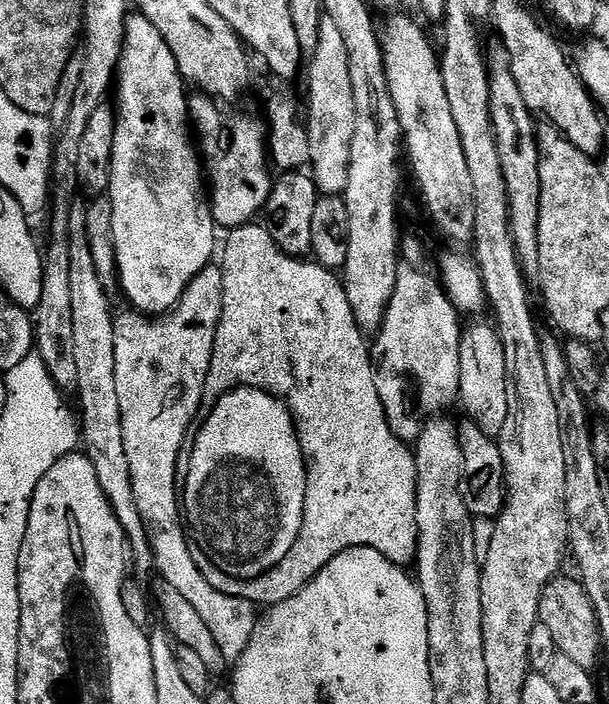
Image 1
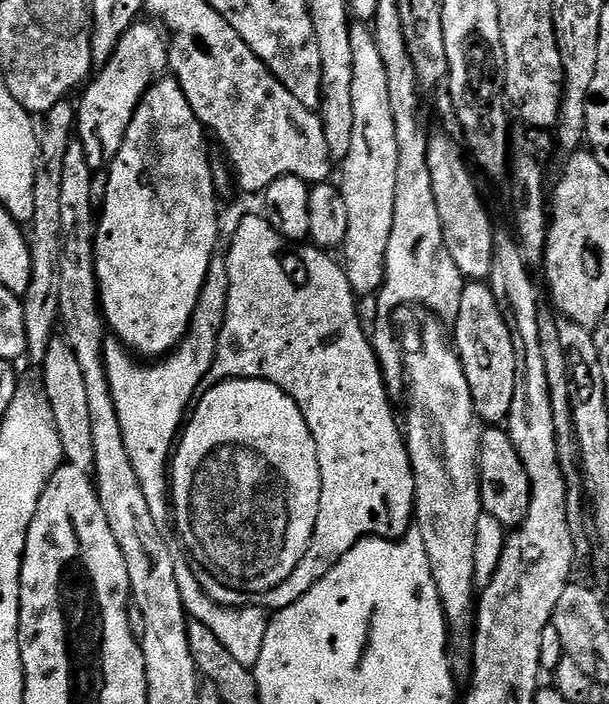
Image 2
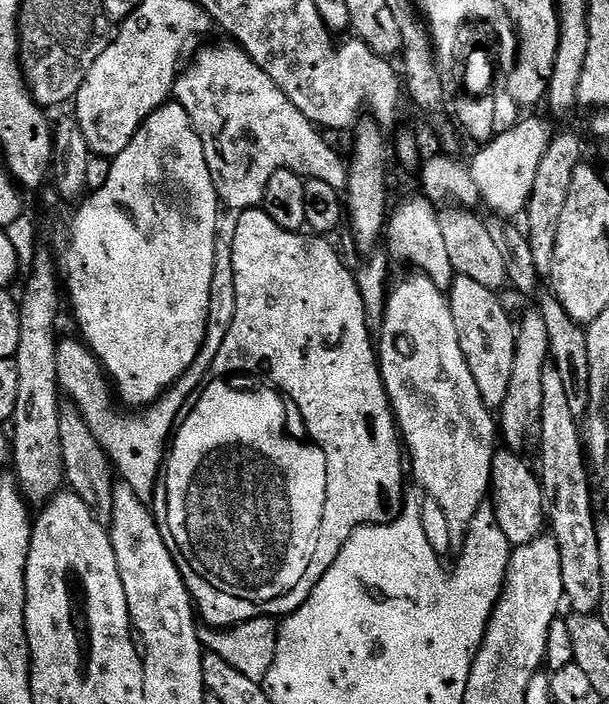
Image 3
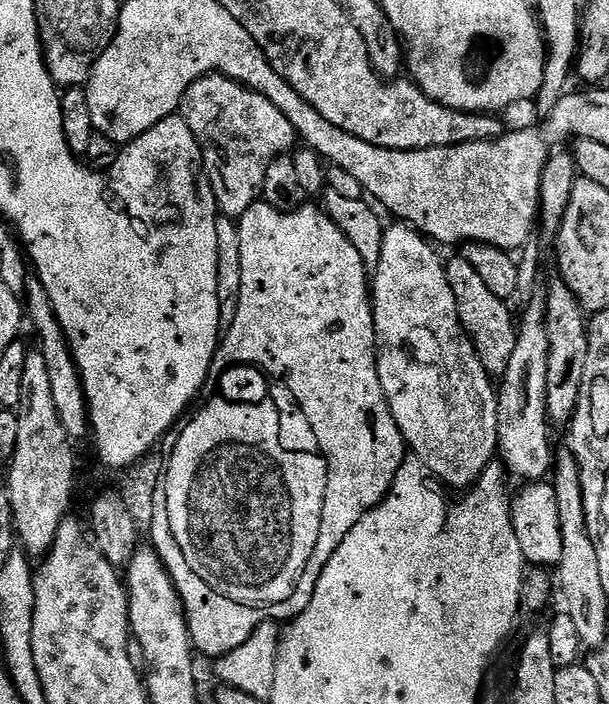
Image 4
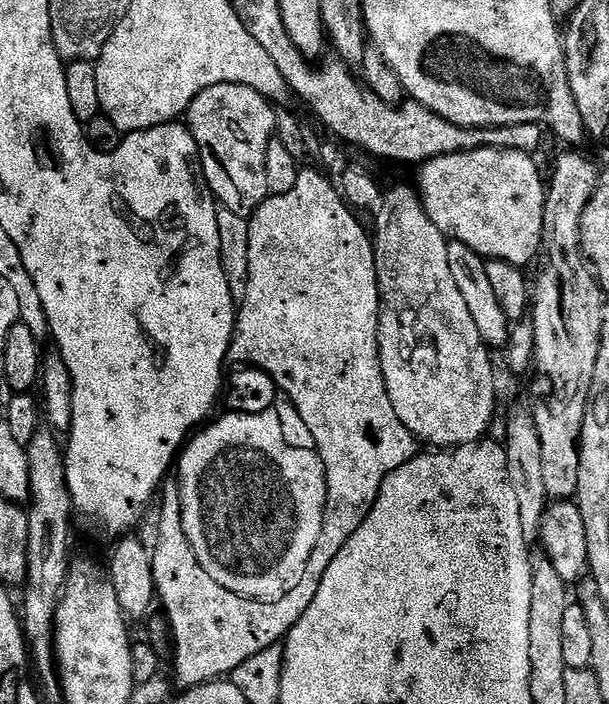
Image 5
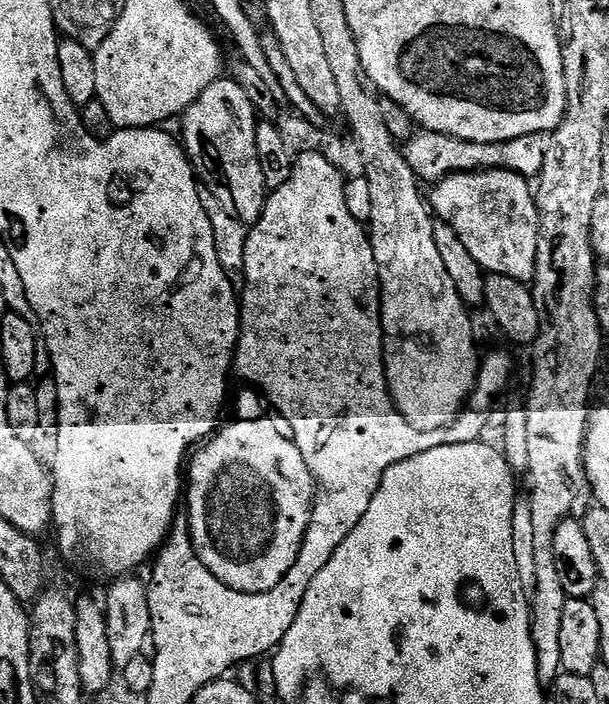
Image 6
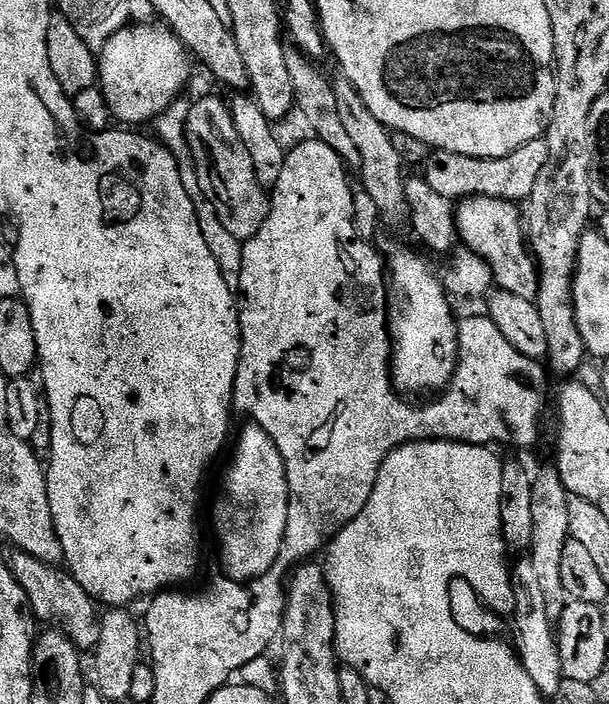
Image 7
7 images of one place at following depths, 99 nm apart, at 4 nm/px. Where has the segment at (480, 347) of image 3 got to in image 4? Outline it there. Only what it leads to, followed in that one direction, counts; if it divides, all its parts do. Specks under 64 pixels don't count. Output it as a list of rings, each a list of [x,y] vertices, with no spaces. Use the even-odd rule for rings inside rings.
[[[457,262],[451,265],[450,279],[452,281],[452,292],[455,294],[463,316],[462,323],[465,332],[468,333],[469,340],[476,345],[476,353],[482,362],[485,371],[489,377],[503,377],[506,366],[510,366],[510,354],[514,354],[514,346],[516,345],[517,325],[508,317],[508,304],[499,300],[494,294],[490,294],[490,290],[482,282],[482,278],[478,278],[478,270],[468,267],[463,262]],[[480,307],[484,307],[488,311],[488,328],[484,325],[484,316],[480,313]]]

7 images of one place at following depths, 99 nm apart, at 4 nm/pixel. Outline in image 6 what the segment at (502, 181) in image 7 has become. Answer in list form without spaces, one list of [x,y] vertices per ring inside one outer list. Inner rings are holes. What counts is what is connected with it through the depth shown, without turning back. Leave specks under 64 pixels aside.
[[[417,131],[407,140],[402,151],[406,162],[421,182],[444,180],[454,172],[482,172],[485,168],[505,168],[525,178],[539,177],[546,158],[546,140],[543,135],[523,136],[501,144],[475,144],[450,138],[437,132]]]

